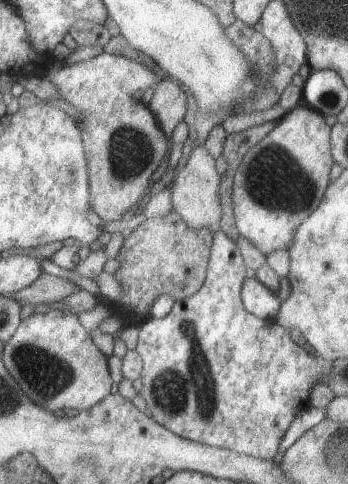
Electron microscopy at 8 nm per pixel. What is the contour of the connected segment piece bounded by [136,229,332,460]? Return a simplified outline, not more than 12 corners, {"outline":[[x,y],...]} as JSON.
{"outline":[[213,234],[206,280],[136,350],[147,413],[273,460],[332,361],[242,302]]}

